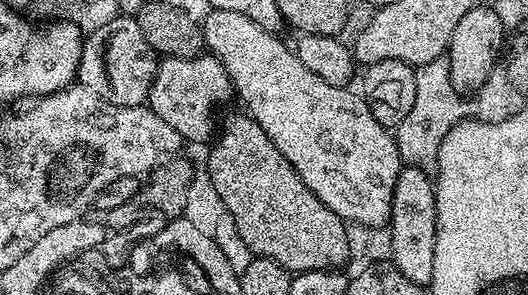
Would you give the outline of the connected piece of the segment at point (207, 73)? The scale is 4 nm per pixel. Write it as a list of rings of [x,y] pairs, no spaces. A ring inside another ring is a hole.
[[[212,55],[166,57],[158,64],[147,107],[155,111],[155,115],[159,115],[163,123],[175,127],[175,131],[179,131],[179,135],[186,142],[208,142],[215,133],[213,112],[216,111],[217,105],[223,104],[229,96],[232,98],[234,93],[234,87],[229,82],[227,71],[219,58]]]

